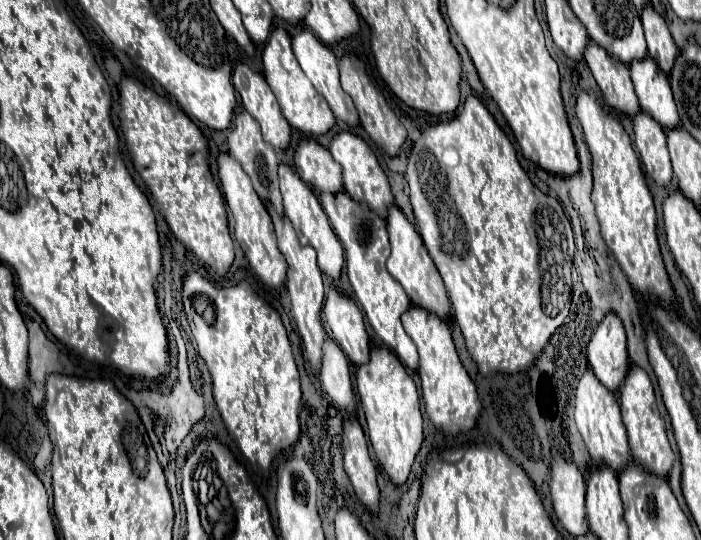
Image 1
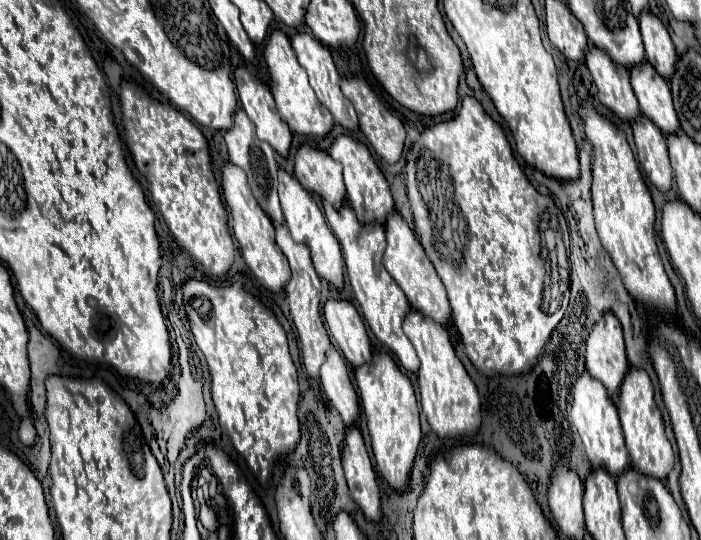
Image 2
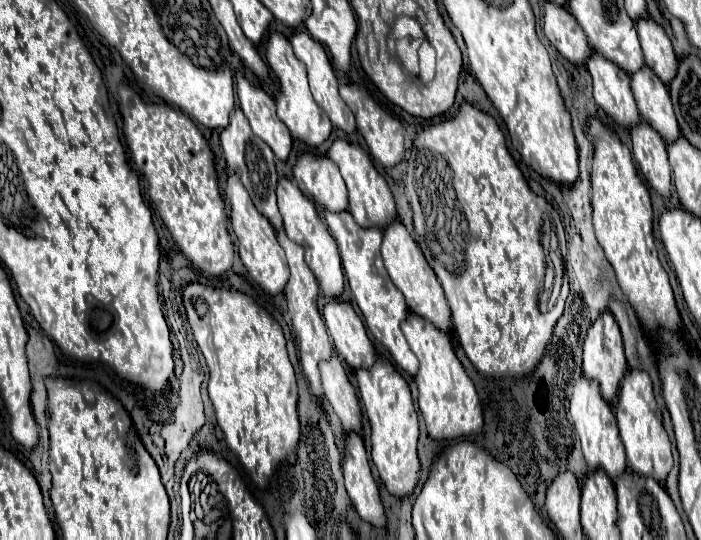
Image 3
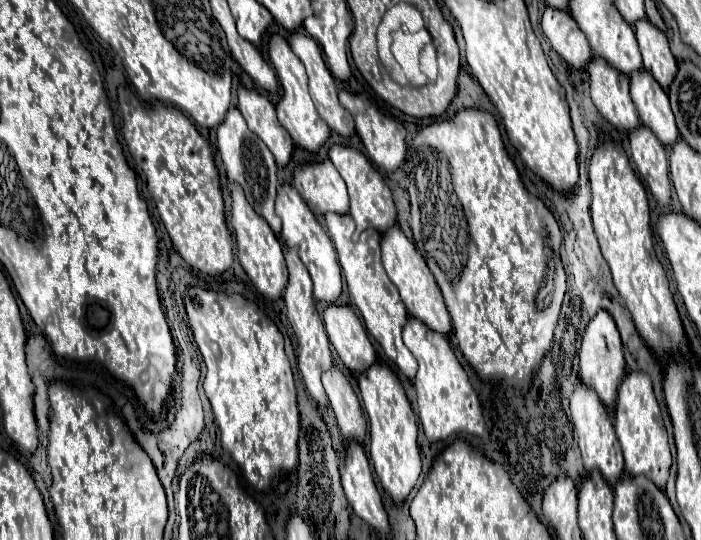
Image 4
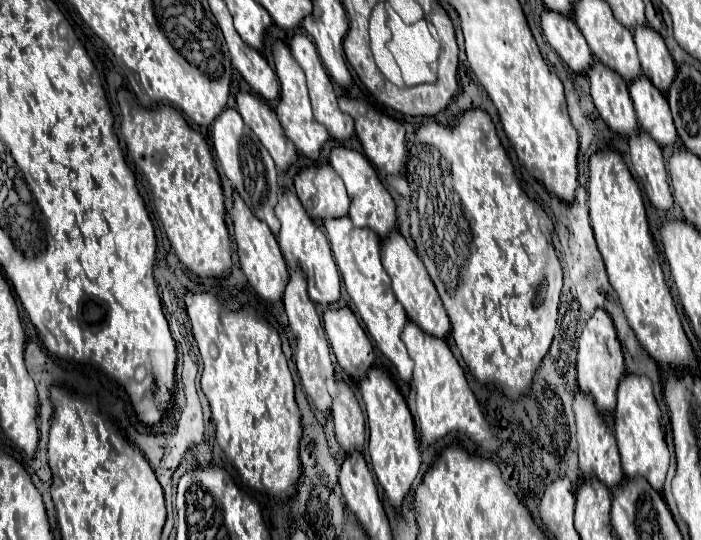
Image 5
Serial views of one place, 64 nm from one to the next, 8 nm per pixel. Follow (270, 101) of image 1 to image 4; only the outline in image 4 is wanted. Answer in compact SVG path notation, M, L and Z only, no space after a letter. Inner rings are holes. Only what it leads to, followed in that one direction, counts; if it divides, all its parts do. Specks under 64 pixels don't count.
M238 88L238 110L242 112L248 128L270 148L278 166L286 166L294 152L294 142L280 126L272 102L256 90Z

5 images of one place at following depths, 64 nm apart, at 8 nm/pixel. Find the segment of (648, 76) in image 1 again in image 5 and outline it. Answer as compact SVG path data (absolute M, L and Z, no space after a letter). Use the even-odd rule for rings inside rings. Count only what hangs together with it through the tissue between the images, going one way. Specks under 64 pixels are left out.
M640 76L630 84L630 98L634 102L640 128L648 132L658 146L674 146L678 134L664 94L654 88L646 76Z

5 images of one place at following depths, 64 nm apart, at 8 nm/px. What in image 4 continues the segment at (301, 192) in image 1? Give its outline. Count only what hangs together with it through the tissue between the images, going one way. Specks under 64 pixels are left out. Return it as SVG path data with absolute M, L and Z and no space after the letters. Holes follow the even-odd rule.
M284 184L278 188L278 198L276 198L276 214L282 220L282 232L280 238L288 248L298 248L298 256L304 262L304 266L310 272L312 284L314 284L314 298L322 302L334 302L340 292L342 292L342 272L336 260L336 250L332 240L328 238L326 230L318 224L310 208L306 208L306 202L300 198L296 188L290 184Z

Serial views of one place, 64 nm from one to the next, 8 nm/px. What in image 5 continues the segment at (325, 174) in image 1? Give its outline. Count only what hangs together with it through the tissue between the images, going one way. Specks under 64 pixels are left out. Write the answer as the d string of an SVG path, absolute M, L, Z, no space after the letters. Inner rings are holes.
M330 164L310 166L294 178L296 194L314 222L326 218L340 218L348 214L348 194L340 176L336 176Z

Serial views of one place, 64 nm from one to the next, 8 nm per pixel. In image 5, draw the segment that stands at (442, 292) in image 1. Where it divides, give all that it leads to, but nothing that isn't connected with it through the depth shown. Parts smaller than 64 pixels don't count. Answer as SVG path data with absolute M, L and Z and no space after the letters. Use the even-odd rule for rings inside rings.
M394 230L382 244L382 264L392 280L392 290L396 294L396 300L404 306L408 320L414 322L420 330L424 330L436 338L446 338L450 334L450 318L442 306L442 300L440 300L422 260L406 244L406 240L402 238L402 234L398 230Z

